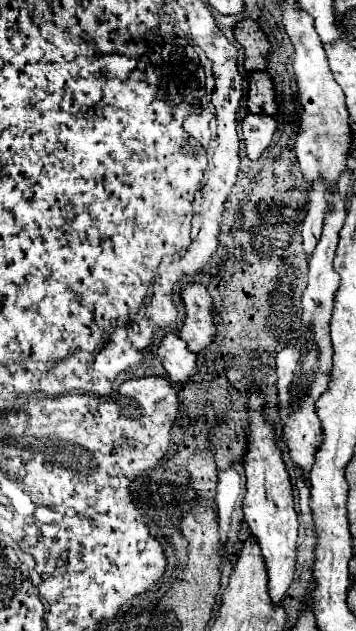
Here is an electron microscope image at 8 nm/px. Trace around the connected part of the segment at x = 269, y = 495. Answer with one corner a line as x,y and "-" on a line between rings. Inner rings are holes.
258,394
250,396
250,448
244,458
246,470
246,498
244,498
244,518
250,526
252,536
258,540
262,548
262,556
268,570
268,594
272,604
278,606
290,584
294,582
294,566
296,566
296,540
298,540
298,516
294,510
292,486
288,472
282,462
282,454
276,448
274,426
260,414
264,400

